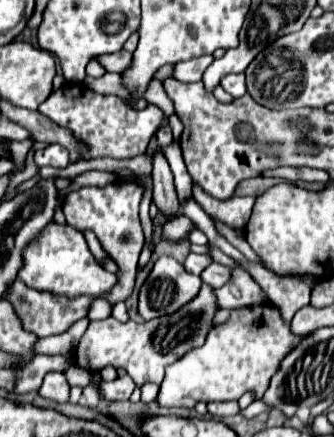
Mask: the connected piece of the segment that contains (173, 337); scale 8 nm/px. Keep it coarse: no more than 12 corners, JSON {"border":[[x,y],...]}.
{"border":[[213,288],[171,316],[89,322],[75,364],[125,368],[161,384],[169,362],[201,346]]}

